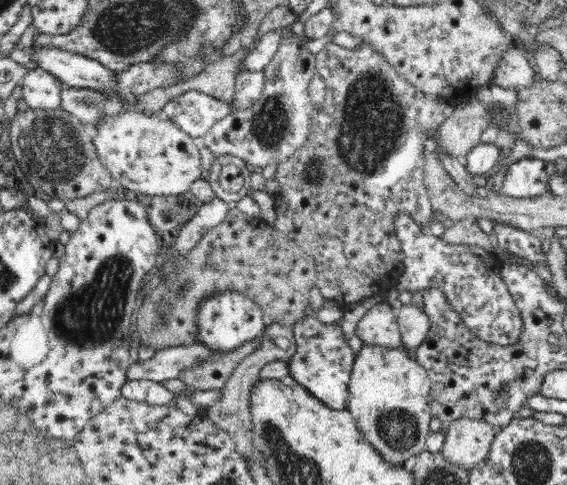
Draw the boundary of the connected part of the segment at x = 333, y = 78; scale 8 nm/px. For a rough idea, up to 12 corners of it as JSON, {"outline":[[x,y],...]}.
{"outline":[[328,42],[275,228],[345,310],[429,232],[425,149],[455,100]]}

